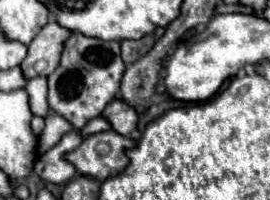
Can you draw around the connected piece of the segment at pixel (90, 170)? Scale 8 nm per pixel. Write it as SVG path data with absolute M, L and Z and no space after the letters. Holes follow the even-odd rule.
M104 131L104 133L96 133L96 135L86 137L80 143L80 147L66 153L64 159L74 165L78 175L86 175L86 177L94 177L98 181L104 181L110 175L118 175L130 163L126 151L132 149L134 145L136 145L136 141L132 141L130 137L122 137L114 131ZM100 141L106 143L110 149L106 155L100 155L96 151L96 145Z

